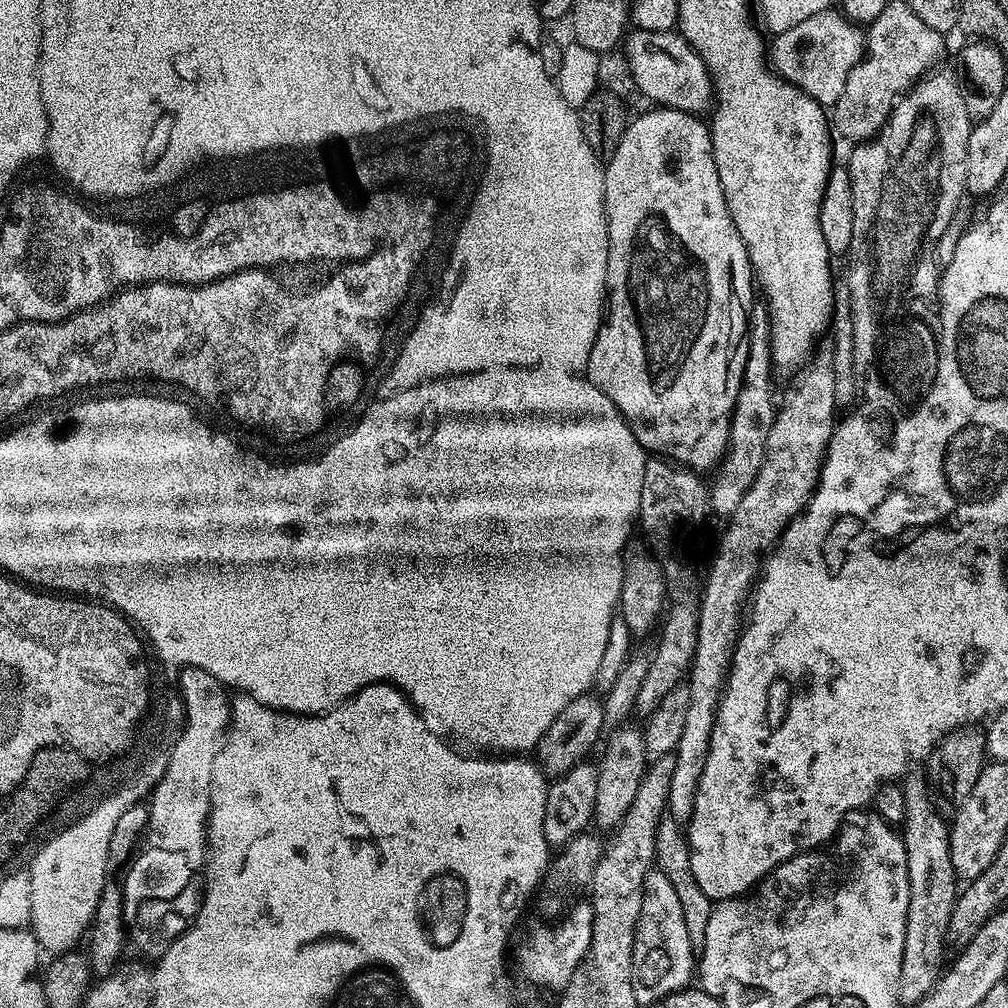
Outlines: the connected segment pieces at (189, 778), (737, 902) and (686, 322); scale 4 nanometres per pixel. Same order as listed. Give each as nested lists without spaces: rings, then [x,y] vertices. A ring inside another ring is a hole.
[[[197,664],[184,667],[176,676],[176,684],[183,693],[182,700],[188,706],[190,722],[182,732],[180,743],[173,745],[169,751],[169,760],[162,778],[150,793],[150,804],[147,805],[147,834],[146,836],[160,836],[160,844],[171,844],[172,841],[182,841],[187,844],[188,855],[192,861],[199,863],[204,856],[206,842],[208,812],[211,808],[211,786],[213,758],[219,752],[223,729],[210,728],[210,722],[227,723],[230,718],[230,706],[227,700],[216,694],[207,708],[202,705],[211,689],[219,689],[220,683],[214,675],[209,674]],[[208,738],[208,750],[203,742]]]
[[[872,810],[851,813],[840,825],[840,830],[836,833],[834,840],[835,843],[840,843],[840,860],[835,860],[832,856],[823,856],[823,851],[820,850],[799,852],[796,856],[779,864],[769,876],[765,876],[751,894],[719,901],[711,909],[702,941],[704,953],[701,956],[699,953],[698,956],[698,980],[700,976],[698,984],[701,989],[712,995],[714,992],[720,992],[720,980],[724,980],[724,976],[740,976],[740,980],[744,980],[744,984],[760,984],[760,988],[768,988],[768,992],[772,992],[772,996],[780,996],[780,1000],[788,1000],[788,1004],[804,1006],[807,1005],[807,1000],[812,1000],[815,996],[846,998],[850,992],[856,992],[853,1001],[868,1002],[872,1000],[868,992],[860,992],[860,952],[872,952],[872,956],[864,956],[864,960],[868,960],[868,964],[864,964],[864,980],[868,980],[868,972],[872,972],[872,976],[876,976],[876,964],[880,964],[880,976],[884,976],[884,972],[888,972],[888,968],[896,968],[896,960],[902,960],[903,940],[906,936],[906,912],[910,900],[906,850],[897,829]],[[804,952],[816,952],[816,960],[804,960]],[[828,952],[852,952],[852,956],[848,956],[848,960],[856,960],[856,964],[852,964],[852,972],[844,972],[844,964],[836,964],[836,960],[832,960],[832,972],[828,972]]]
[[[652,106],[649,107],[649,112],[644,112],[636,121],[629,123],[624,129],[622,138],[618,142],[618,146],[613,150],[610,159],[607,161],[604,169],[604,212],[608,215],[608,238],[606,247],[608,250],[608,286],[606,289],[606,315],[603,317],[600,329],[596,335],[594,346],[588,355],[588,366],[586,369],[587,379],[592,381],[593,386],[598,390],[602,390],[602,394],[606,394],[606,398],[610,402],[614,402],[617,413],[623,416],[625,424],[632,427],[632,435],[638,443],[644,447],[649,453],[655,454],[660,458],[667,458],[685,468],[693,470],[701,470],[700,468],[715,469],[723,459],[726,450],[728,449],[728,435],[724,433],[724,396],[730,391],[728,384],[728,335],[732,332],[732,300],[734,301],[734,272],[729,267],[729,256],[732,256],[735,242],[740,239],[738,230],[734,226],[734,222],[730,218],[730,210],[726,206],[726,198],[722,194],[722,182],[718,178],[718,166],[714,162],[714,154],[712,153],[712,134],[707,123],[704,124],[699,115],[684,112],[682,109]]]

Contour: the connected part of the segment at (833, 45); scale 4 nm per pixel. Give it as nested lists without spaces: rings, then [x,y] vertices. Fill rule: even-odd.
[[[834,8],[812,14],[790,30],[777,33],[772,40],[768,60],[776,74],[825,106],[834,106],[841,97],[850,70],[867,47],[865,31]]]

